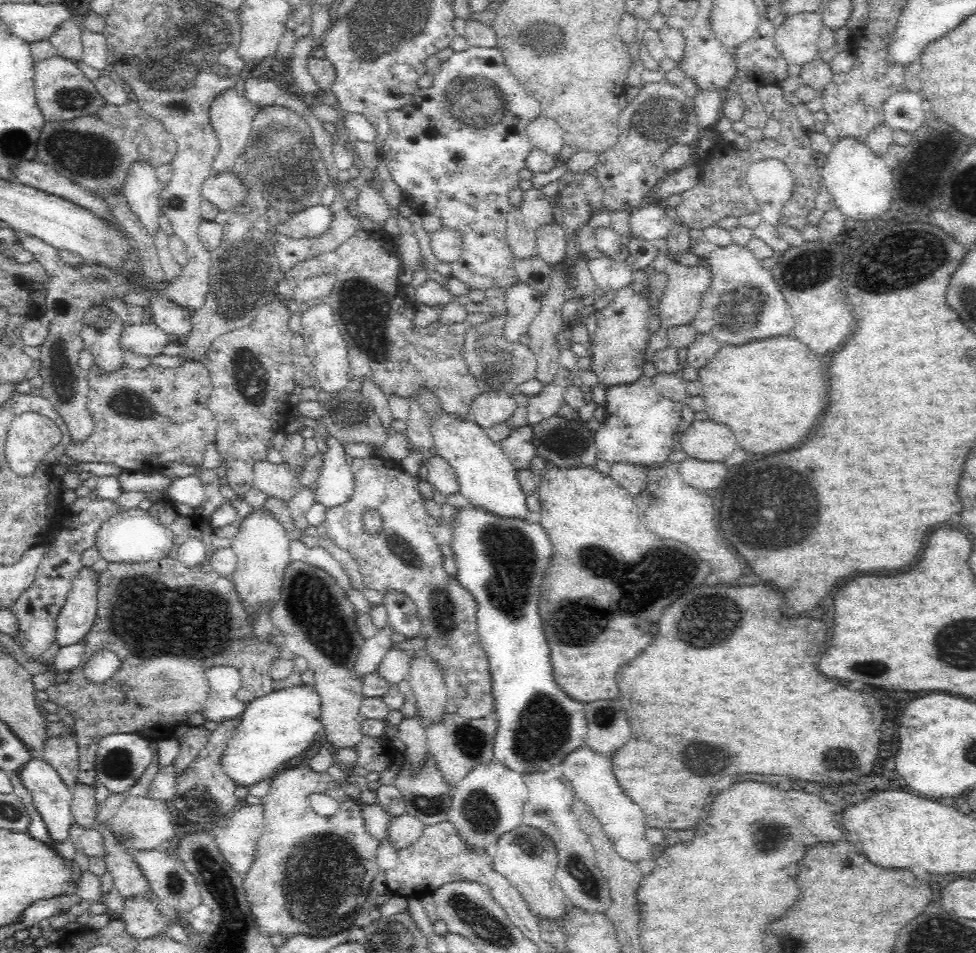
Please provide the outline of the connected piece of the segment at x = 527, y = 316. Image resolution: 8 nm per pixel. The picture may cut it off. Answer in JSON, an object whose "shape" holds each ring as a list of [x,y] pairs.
{"shape":[[[519,283],[505,292],[506,314],[503,335],[509,343],[518,342],[529,332],[531,323],[540,312],[543,293]]]}

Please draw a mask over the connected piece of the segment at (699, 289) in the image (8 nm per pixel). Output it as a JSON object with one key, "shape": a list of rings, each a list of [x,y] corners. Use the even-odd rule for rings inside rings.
{"shape":[[[661,251],[652,259],[650,266],[668,272],[669,282],[660,302],[660,318],[664,327],[691,325],[702,293],[708,290],[707,268],[702,263],[694,267],[672,265]]]}

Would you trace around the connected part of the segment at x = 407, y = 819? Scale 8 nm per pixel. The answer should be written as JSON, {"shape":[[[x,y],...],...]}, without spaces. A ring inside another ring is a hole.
{"shape":[[[402,814],[391,818],[385,833],[395,850],[402,852],[420,840],[424,834],[424,825],[417,818]]]}

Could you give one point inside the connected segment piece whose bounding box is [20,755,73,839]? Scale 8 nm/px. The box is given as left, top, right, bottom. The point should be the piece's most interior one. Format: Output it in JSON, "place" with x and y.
{"place":[52,797]}

